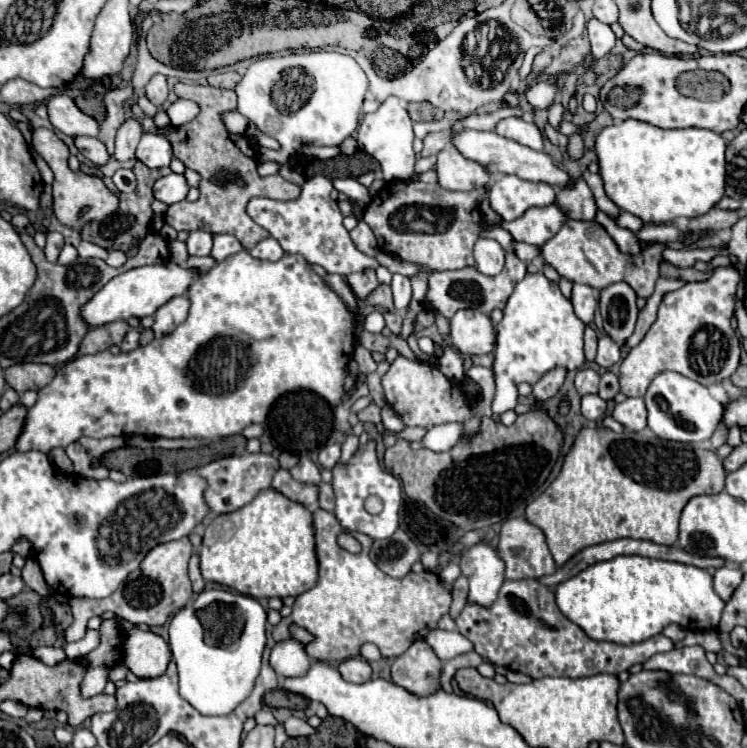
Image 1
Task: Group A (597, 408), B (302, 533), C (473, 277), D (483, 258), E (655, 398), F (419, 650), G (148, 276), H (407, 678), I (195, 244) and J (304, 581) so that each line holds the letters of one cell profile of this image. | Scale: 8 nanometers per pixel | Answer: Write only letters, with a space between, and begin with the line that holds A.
A
B J
C
D
E
F H
G
I

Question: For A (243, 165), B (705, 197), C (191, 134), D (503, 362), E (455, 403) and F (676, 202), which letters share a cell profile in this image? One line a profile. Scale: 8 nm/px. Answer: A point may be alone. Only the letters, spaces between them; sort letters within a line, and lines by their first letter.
A C
B F
D
E

